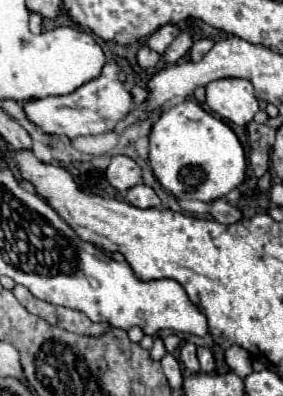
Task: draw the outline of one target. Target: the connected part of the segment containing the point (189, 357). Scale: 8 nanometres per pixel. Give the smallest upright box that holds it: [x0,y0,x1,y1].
[180,342,200,372]

